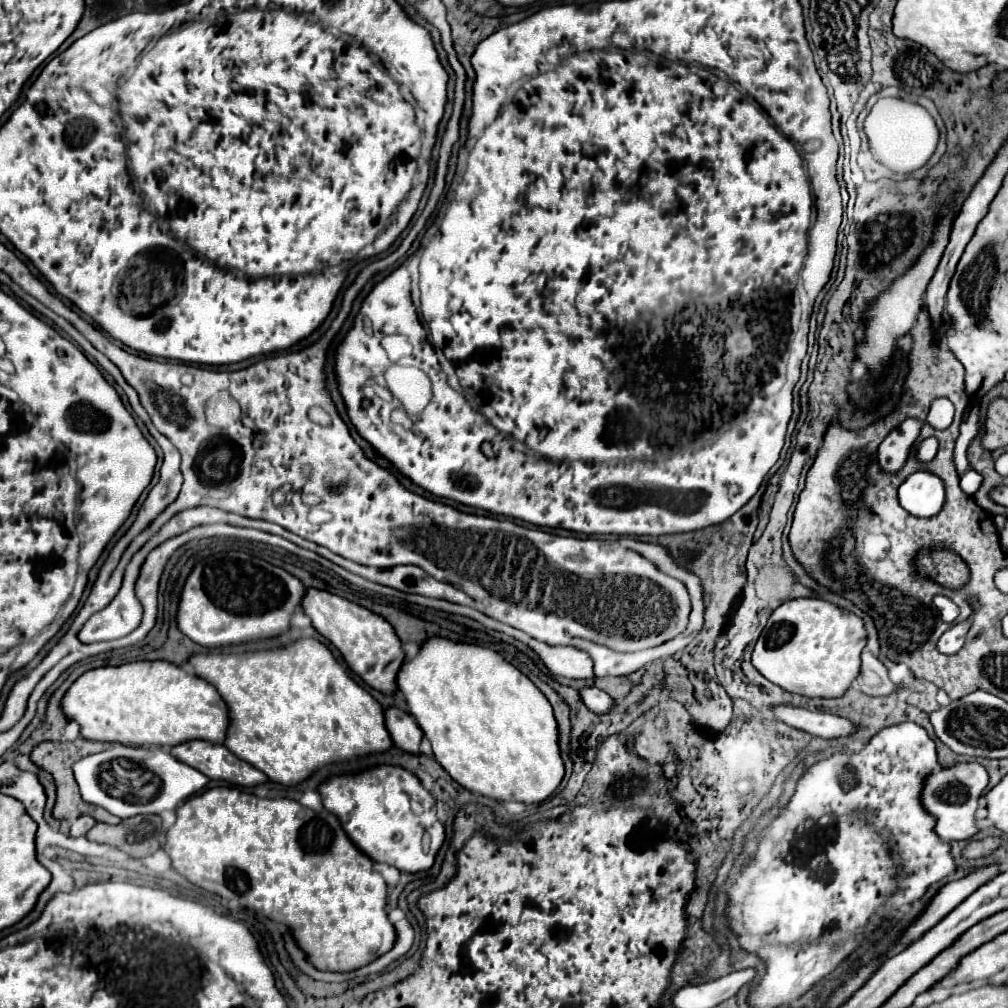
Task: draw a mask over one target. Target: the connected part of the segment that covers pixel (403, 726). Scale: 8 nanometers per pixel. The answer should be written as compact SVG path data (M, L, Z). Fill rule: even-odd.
M391 707L385 711L385 725L389 727L389 735L393 735L395 747L411 755L421 753L423 731L419 729L419 725L415 723L415 719L409 713Z

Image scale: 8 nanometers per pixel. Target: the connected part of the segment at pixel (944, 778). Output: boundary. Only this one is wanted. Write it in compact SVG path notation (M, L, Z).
M957 763L951 769L939 769L925 781L923 803L925 809L937 817L935 833L943 841L963 841L979 833L975 811L977 811L977 799L981 797L987 783L989 783L989 775L985 767L981 767L979 763Z

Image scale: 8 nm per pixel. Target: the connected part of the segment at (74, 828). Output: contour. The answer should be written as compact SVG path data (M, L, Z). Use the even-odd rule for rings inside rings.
M89 815L77 817L77 819L73 821L73 825L71 825L71 837L81 837L81 835L85 835L95 823L97 823L97 821L95 821L93 817L89 817Z

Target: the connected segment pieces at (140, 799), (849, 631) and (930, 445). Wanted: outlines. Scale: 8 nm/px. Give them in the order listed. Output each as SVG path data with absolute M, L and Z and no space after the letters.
M115 745L107 751L81 759L81 763L73 767L73 771L81 795L87 803L99 805L121 819L141 813L154 813L162 819L163 832L175 823L177 805L199 793L209 783L207 775L181 763L161 747Z
M817 597L791 599L771 613L755 643L751 663L765 679L789 693L805 697L841 697L859 675L859 655L865 643L867 633L861 617L855 613L843 611Z
M929 437L925 439L925 441L921 441L921 445L919 445L919 449L917 449L917 459L919 461L931 461L934 459L938 452L938 441L934 437Z

